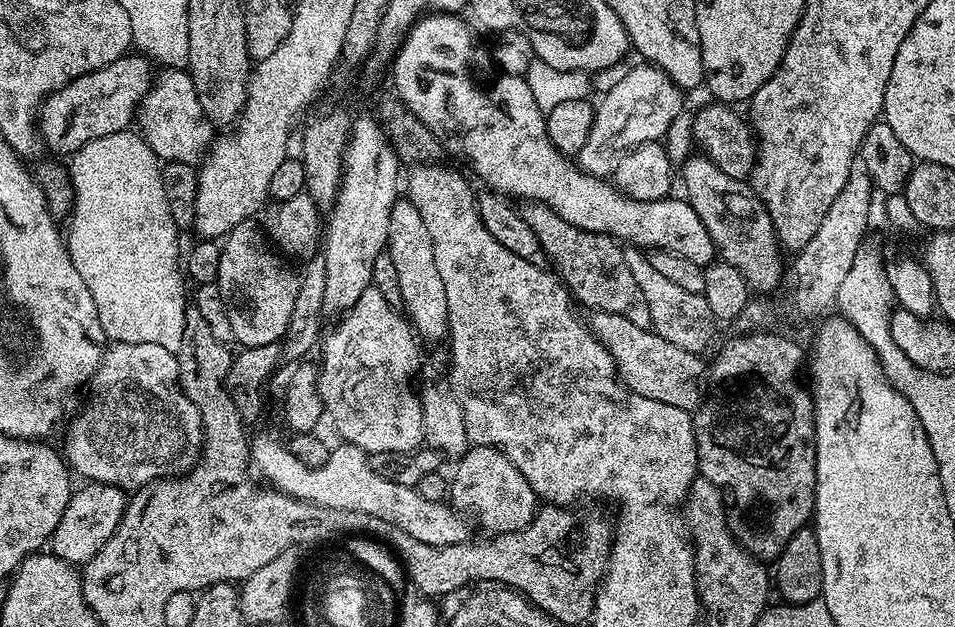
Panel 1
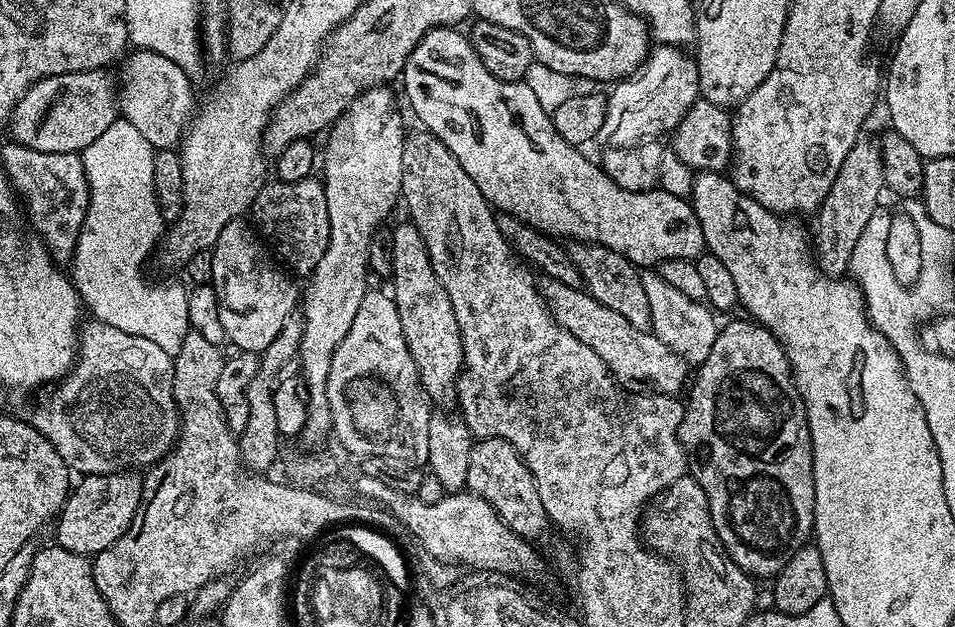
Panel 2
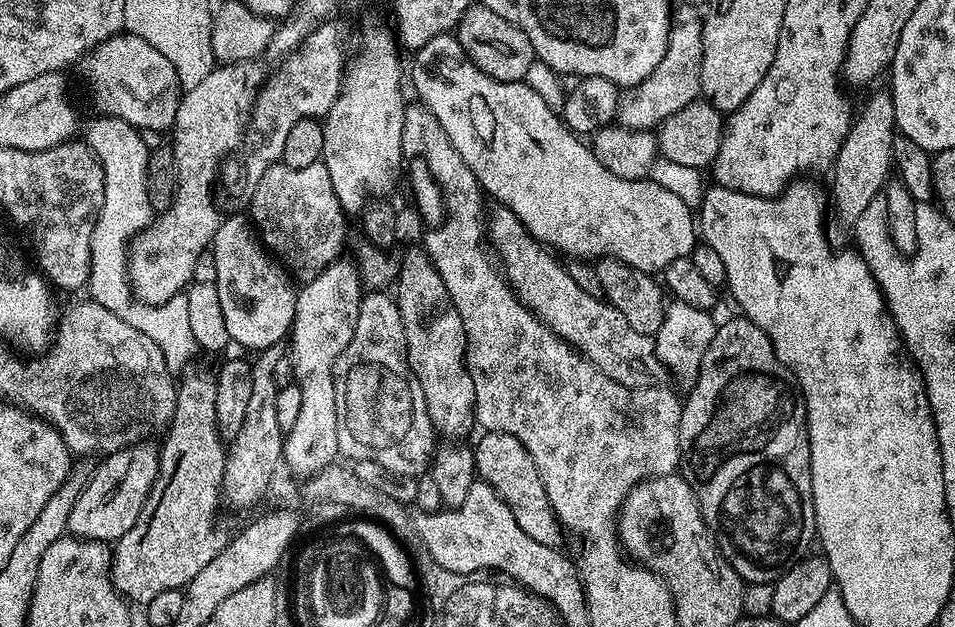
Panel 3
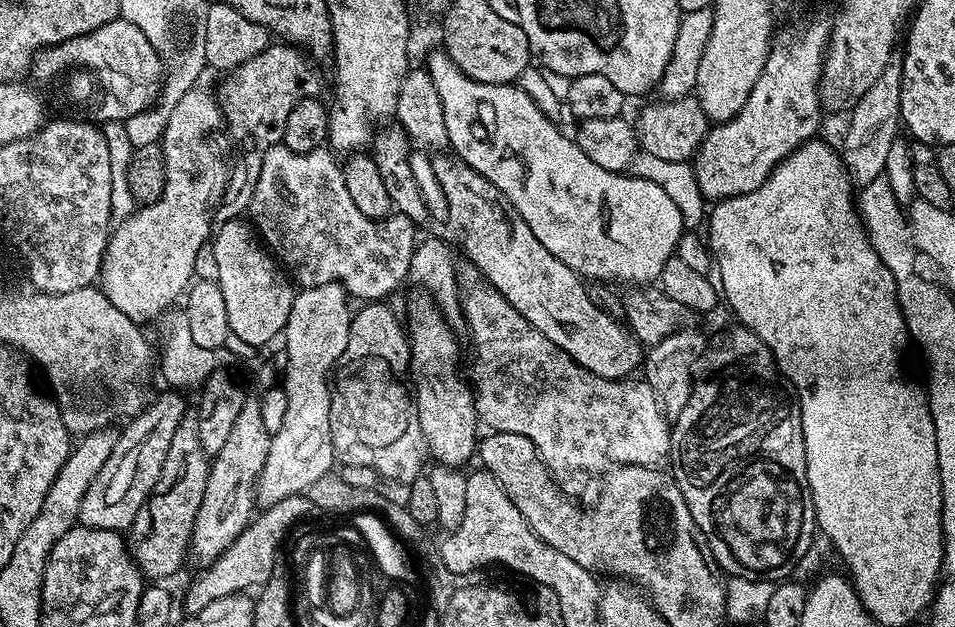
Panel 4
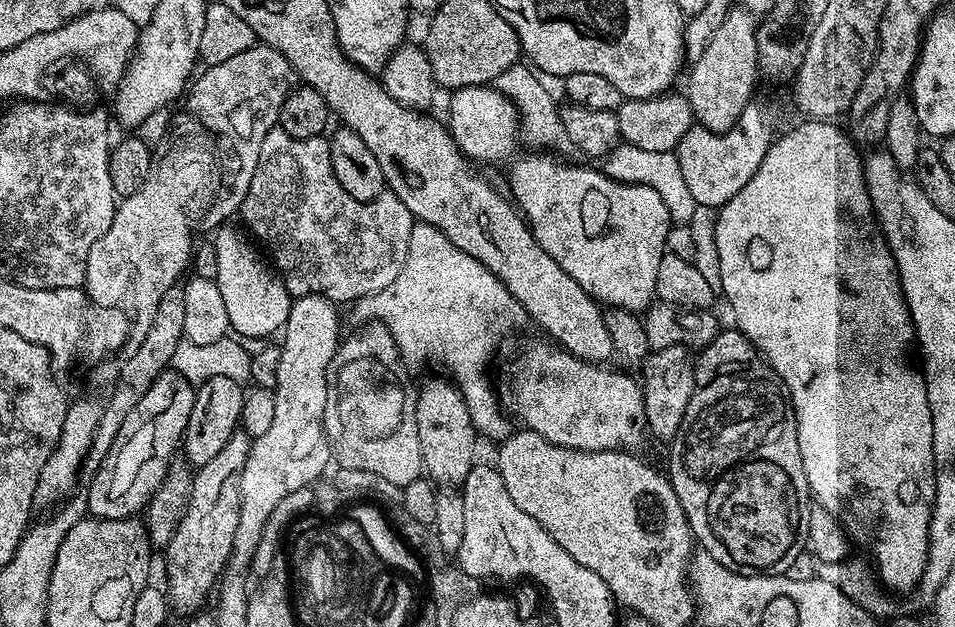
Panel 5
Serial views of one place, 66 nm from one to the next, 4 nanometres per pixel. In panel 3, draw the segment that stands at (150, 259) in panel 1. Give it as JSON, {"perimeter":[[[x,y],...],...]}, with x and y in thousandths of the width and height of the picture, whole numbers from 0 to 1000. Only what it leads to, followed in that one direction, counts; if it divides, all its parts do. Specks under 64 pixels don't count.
{"perimeter":[[[112,182],[93,204],[90,228],[101,249],[105,278],[109,282],[107,329],[101,344],[98,373],[92,394],[91,470],[99,485],[111,488],[128,507],[140,526],[149,526],[161,552],[172,561],[177,593],[188,596],[198,585],[201,566],[207,561],[203,531],[199,526],[199,507],[195,496],[195,470],[178,475],[173,485],[149,485],[138,469],[134,451],[134,399],[138,381],[161,349],[157,309],[153,303],[153,265],[156,231],[151,231],[152,219],[147,206],[128,195],[128,188]]]}

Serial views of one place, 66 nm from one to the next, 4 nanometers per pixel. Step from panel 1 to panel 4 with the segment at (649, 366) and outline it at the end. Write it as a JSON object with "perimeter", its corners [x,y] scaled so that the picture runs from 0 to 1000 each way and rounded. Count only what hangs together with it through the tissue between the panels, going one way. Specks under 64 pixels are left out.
{"perimeter":[[[469,246],[458,247],[461,250],[457,255],[457,287],[465,305],[466,322],[469,324],[469,364],[473,368],[474,380],[482,388],[483,399],[494,413],[495,424],[508,440],[506,445],[519,459],[521,469],[526,469],[526,475],[530,475],[530,482],[534,482],[534,488],[538,488],[538,494],[542,494],[542,501],[547,501],[547,507],[551,507],[551,514],[559,520],[559,526],[572,533],[572,539],[576,539],[580,552],[597,565],[597,571],[601,571],[601,577],[605,577],[614,590],[626,596],[626,603],[653,606],[661,601],[665,595],[662,592],[665,587],[667,592],[672,581],[670,544],[650,512],[639,507],[639,501],[618,482],[618,469],[609,442],[597,431],[597,424],[580,411],[580,405],[576,405],[576,399],[572,399],[572,392],[568,392],[568,386],[559,380],[547,341],[542,341],[542,335],[534,329],[534,316],[530,316],[530,309],[526,309],[526,303],[517,297],[517,290],[505,284],[505,278],[488,265],[485,255],[465,247]]]}

